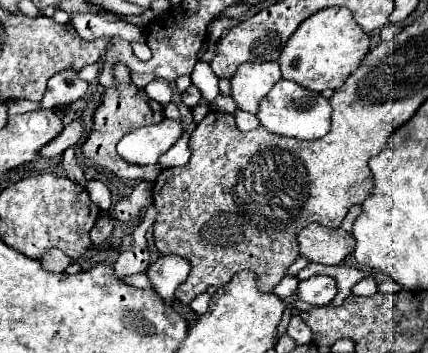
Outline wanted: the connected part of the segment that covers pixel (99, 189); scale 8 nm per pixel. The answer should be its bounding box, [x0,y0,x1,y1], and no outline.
[86,181,112,211]

